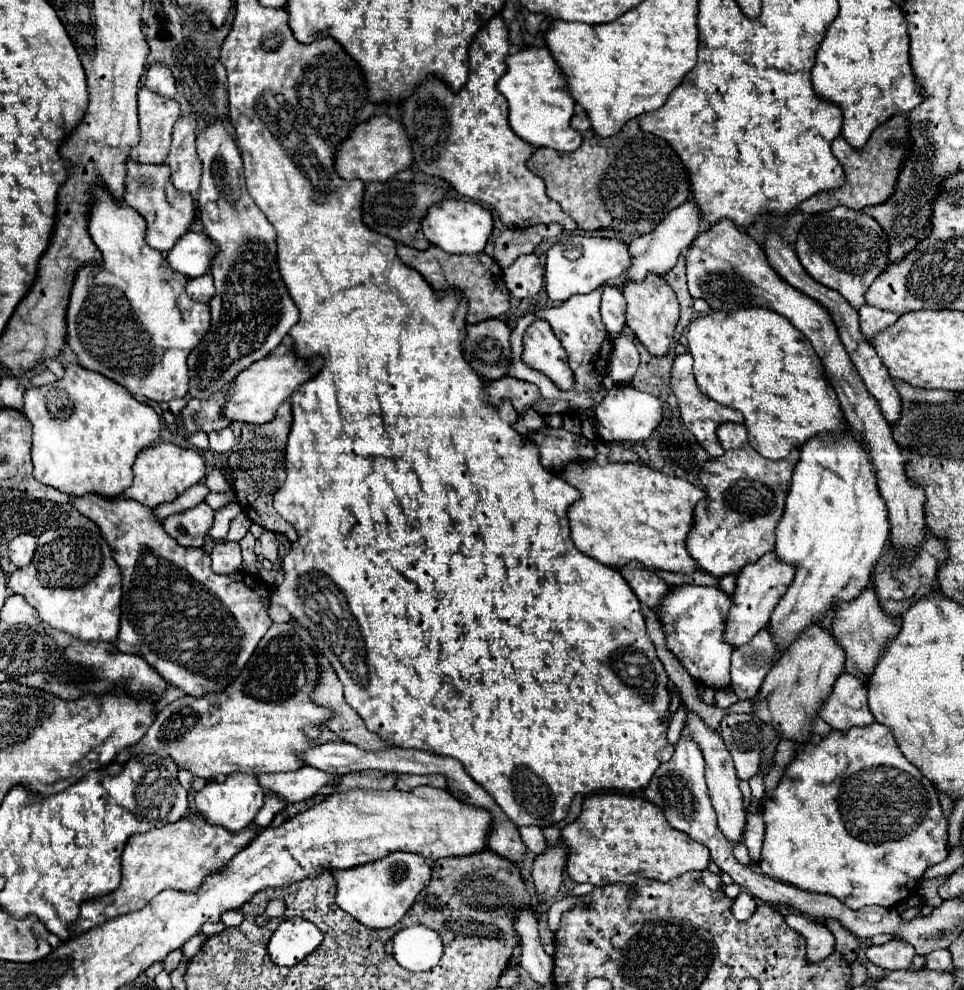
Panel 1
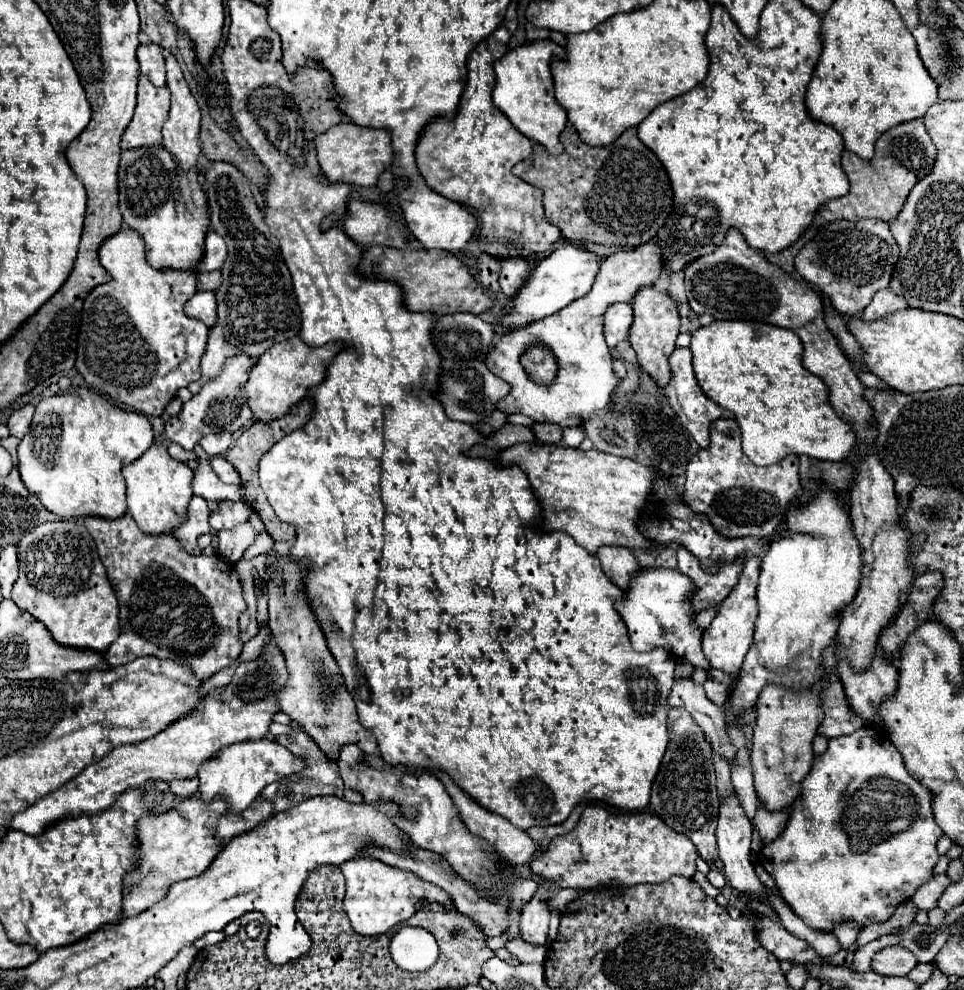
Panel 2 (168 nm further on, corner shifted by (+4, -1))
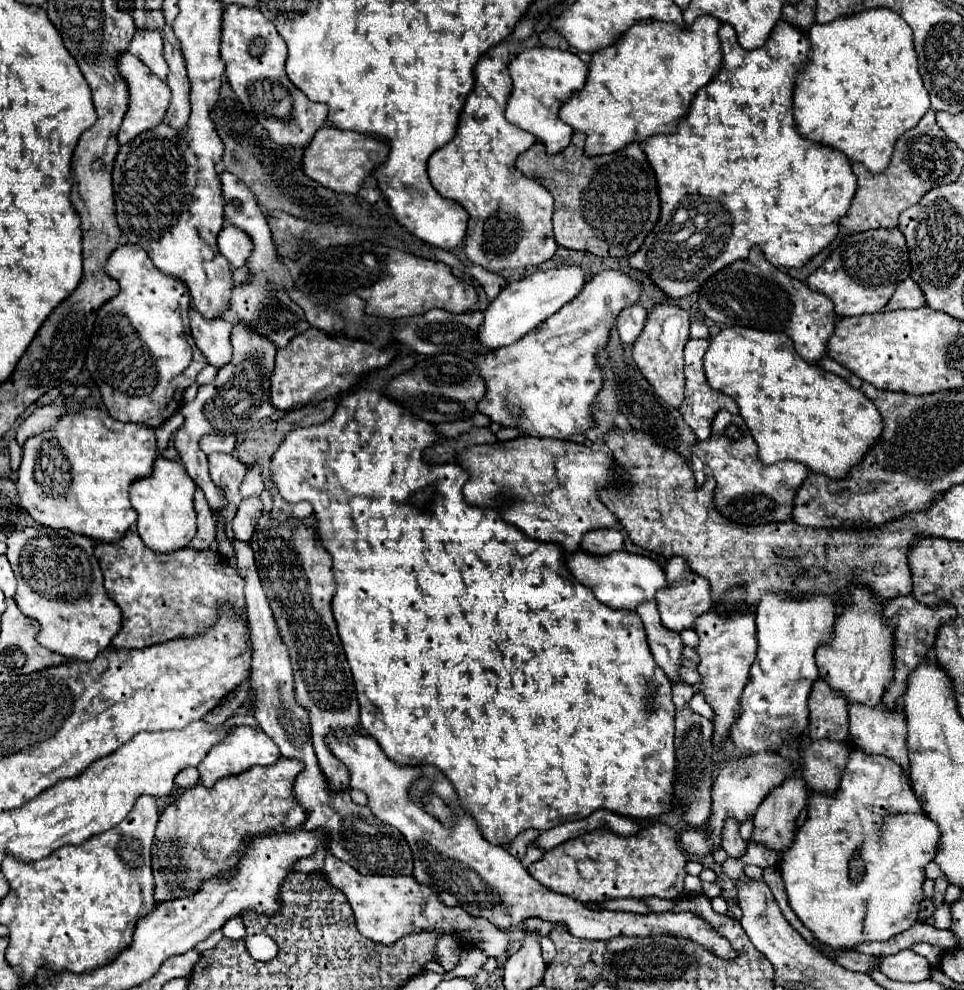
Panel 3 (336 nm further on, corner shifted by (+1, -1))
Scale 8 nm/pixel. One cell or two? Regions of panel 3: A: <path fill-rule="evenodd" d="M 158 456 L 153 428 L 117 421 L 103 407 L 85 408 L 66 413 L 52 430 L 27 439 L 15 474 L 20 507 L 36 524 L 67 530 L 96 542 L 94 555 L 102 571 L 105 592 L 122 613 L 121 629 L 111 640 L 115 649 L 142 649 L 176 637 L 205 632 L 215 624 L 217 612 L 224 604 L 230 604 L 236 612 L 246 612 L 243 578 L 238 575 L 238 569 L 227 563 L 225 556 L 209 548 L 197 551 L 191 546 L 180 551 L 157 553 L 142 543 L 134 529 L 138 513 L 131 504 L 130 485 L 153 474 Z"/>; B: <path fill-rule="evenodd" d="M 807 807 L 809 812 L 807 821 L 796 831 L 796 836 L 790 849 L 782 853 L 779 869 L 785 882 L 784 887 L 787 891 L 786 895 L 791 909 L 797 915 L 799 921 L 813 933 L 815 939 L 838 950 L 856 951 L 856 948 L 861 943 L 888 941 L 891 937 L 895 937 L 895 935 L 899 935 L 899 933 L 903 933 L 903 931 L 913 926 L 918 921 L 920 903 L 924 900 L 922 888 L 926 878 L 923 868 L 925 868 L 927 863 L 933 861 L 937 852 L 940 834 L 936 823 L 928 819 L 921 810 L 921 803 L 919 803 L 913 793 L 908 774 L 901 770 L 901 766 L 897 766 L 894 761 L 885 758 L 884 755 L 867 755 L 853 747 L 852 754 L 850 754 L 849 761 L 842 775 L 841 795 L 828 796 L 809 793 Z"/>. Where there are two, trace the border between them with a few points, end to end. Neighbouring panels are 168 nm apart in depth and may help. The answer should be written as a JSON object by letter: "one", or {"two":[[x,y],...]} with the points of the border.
{"A":{"two":[[133,529],[129,529],[115,542],[96,542]]},"B":"one"}

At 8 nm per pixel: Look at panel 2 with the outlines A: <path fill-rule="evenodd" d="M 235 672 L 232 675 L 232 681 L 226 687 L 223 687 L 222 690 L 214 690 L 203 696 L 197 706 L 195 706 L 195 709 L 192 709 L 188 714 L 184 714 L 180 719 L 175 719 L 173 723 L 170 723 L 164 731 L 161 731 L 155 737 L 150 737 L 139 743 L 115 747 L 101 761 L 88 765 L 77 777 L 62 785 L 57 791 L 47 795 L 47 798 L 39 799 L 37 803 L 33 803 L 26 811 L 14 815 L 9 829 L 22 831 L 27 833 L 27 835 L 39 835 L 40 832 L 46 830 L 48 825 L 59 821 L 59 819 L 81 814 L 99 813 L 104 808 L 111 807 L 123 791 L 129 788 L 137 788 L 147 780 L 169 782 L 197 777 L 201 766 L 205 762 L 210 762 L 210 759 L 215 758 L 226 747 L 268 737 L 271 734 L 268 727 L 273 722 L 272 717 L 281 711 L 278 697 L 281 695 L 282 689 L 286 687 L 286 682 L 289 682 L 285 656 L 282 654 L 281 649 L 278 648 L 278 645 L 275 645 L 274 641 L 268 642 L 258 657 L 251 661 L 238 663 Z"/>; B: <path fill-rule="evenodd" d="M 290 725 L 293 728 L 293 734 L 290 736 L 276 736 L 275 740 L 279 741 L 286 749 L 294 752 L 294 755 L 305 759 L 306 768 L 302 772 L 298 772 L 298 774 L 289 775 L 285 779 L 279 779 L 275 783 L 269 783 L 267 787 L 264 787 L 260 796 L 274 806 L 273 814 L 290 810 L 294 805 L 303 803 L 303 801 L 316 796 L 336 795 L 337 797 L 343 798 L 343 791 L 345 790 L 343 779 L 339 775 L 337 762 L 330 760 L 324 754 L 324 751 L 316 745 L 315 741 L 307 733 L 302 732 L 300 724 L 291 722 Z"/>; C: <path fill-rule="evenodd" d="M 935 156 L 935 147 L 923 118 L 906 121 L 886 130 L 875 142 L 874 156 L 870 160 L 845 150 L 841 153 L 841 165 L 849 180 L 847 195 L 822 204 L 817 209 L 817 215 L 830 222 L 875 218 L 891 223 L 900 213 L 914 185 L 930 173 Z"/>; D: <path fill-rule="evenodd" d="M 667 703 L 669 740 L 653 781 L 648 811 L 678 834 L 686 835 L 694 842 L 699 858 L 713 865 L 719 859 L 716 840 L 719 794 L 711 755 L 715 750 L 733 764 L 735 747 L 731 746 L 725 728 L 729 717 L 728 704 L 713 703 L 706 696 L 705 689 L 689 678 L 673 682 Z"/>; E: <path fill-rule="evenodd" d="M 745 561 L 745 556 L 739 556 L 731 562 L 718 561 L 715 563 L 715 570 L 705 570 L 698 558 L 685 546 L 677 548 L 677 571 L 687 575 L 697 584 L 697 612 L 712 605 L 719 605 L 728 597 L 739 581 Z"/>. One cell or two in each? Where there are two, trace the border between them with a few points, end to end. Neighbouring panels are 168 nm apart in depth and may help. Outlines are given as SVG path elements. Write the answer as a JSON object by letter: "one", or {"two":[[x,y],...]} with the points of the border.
{"A":"one","B":"one","C":"one","D":{"two":[[669,708],[678,707],[684,709],[698,725],[713,749]]},"E":"one"}

